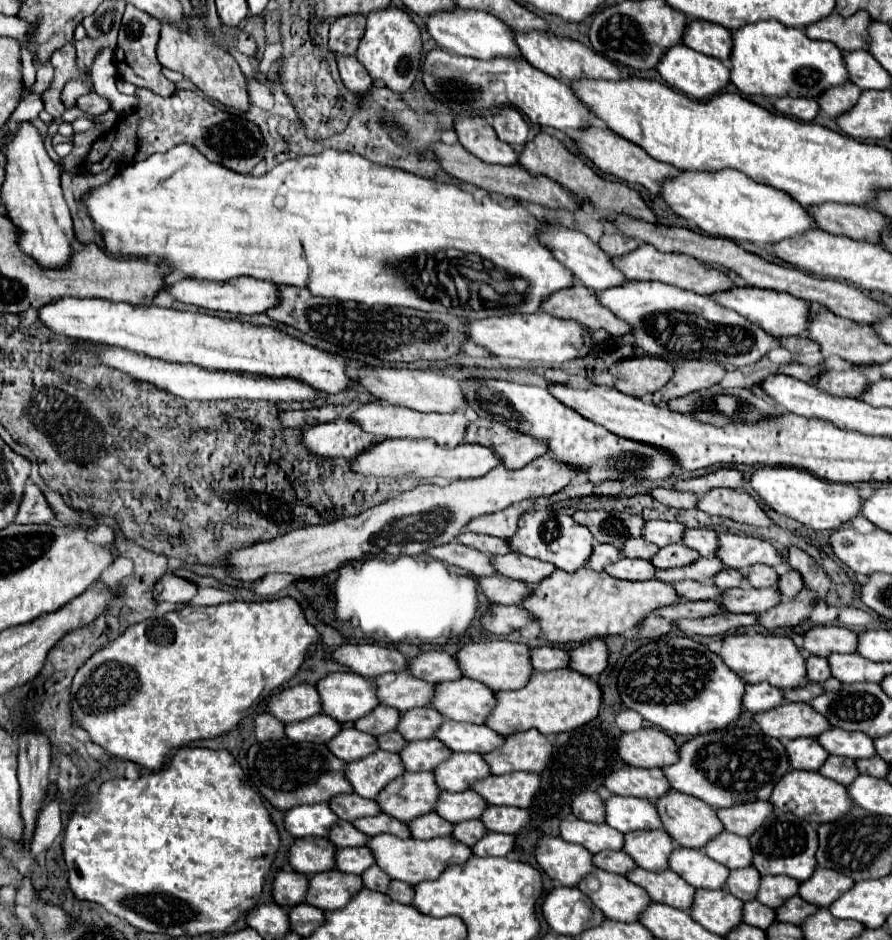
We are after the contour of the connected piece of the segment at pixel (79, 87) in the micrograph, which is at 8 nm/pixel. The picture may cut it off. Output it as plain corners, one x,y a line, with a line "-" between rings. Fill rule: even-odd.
71,79
71,81
67,81
67,85
65,85
63,93
61,93
61,101
69,109
69,107
75,105
75,99
79,95
87,95
91,91
93,91
93,83
77,83
77,79

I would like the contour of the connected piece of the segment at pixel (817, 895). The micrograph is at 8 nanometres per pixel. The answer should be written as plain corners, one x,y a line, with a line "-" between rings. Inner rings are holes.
817,867
813,877
799,885
799,897
815,907
829,907
839,895
849,891
853,881
833,869

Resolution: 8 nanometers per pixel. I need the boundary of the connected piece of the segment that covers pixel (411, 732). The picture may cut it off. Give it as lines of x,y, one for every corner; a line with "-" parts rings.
419,707
419,709
409,709
407,713
401,713
399,719
399,733
407,741
419,741
419,739
431,739
435,729
443,723
443,717
435,709

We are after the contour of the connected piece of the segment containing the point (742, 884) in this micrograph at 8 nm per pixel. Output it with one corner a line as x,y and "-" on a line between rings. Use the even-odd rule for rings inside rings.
747,867
747,869
731,871
725,889
731,895
739,897
741,901
755,899
755,893
759,889
759,873
757,873
757,869
755,867

